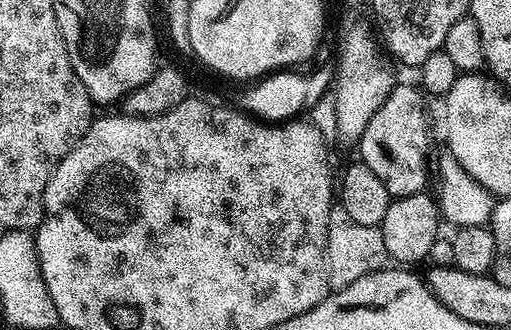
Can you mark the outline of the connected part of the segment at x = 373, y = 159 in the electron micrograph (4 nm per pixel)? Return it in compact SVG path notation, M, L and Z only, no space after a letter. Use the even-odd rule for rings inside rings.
M396 83L395 88L381 102L381 110L369 118L369 126L365 126L365 134L357 141L358 159L381 182L385 182L385 190L389 190L392 198L408 196L424 191L427 184L427 122L423 114L425 96L414 83Z

